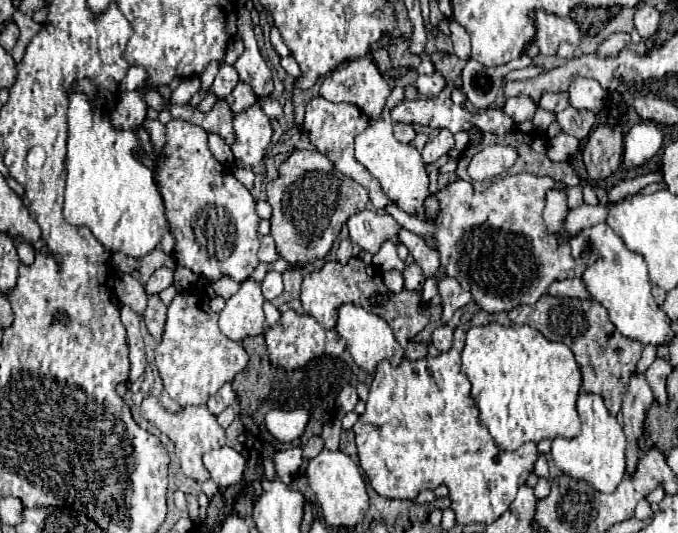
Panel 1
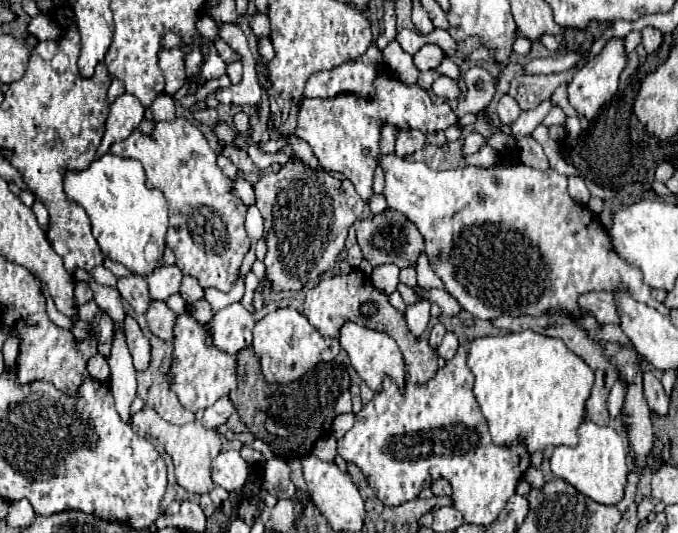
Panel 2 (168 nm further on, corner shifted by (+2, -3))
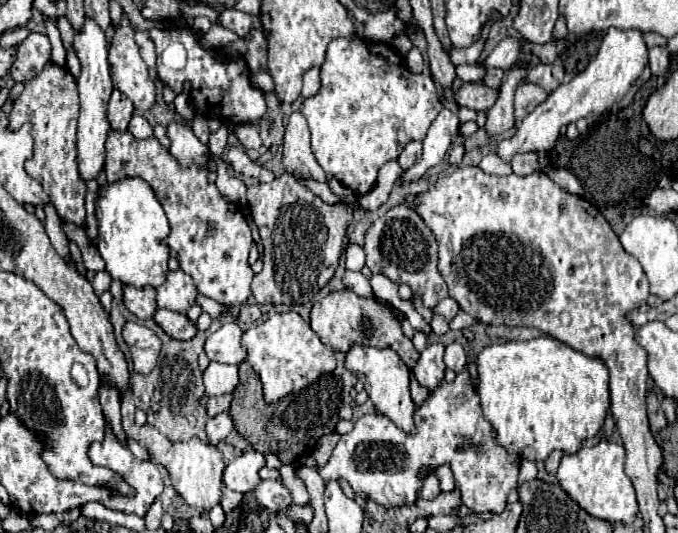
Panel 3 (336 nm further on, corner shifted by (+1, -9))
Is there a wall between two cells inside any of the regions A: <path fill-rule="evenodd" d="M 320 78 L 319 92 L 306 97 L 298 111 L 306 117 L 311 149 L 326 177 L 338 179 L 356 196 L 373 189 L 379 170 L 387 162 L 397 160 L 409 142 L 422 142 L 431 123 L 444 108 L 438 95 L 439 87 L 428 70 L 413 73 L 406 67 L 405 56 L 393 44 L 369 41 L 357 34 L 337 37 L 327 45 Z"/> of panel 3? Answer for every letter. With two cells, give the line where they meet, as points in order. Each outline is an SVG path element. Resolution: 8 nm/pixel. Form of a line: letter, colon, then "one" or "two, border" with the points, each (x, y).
A: one

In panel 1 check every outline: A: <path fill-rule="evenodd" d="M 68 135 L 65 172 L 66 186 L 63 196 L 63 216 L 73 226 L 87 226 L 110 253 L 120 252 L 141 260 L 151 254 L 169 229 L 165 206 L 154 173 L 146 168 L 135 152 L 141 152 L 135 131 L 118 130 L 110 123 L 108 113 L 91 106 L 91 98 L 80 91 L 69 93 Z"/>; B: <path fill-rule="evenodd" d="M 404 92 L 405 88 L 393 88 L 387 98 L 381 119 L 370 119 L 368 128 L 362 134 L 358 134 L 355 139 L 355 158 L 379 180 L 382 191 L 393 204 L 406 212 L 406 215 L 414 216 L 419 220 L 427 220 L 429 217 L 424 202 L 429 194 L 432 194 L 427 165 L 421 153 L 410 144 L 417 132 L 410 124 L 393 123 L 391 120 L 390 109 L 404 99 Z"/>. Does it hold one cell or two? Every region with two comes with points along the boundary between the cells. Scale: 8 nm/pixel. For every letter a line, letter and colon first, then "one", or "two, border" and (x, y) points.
A: one
B: two, border (394, 123), (392, 134), (403, 143), (409, 143)

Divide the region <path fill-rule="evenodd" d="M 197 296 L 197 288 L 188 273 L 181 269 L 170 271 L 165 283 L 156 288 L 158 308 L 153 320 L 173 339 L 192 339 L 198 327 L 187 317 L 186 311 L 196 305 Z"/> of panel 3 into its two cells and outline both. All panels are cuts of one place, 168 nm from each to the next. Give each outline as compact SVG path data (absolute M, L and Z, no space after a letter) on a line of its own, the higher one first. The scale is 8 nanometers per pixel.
M183 270L170 271L163 285L156 288L156 302L158 308L169 309L177 313L184 313L196 305L198 296L193 278Z
M157 308L153 320L173 339L189 340L195 337L198 332L196 322L191 321L187 314L177 313L169 309Z

